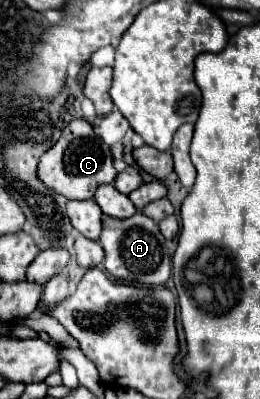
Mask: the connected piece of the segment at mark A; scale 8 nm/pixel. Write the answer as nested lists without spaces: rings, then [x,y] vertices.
[[[140,212],[124,220],[116,220],[104,214],[100,244],[106,252],[104,266],[114,278],[120,278],[138,286],[152,286],[152,288],[164,286],[166,280],[170,278],[172,260],[170,260],[170,250],[166,246],[166,240],[160,234],[158,224]]]

